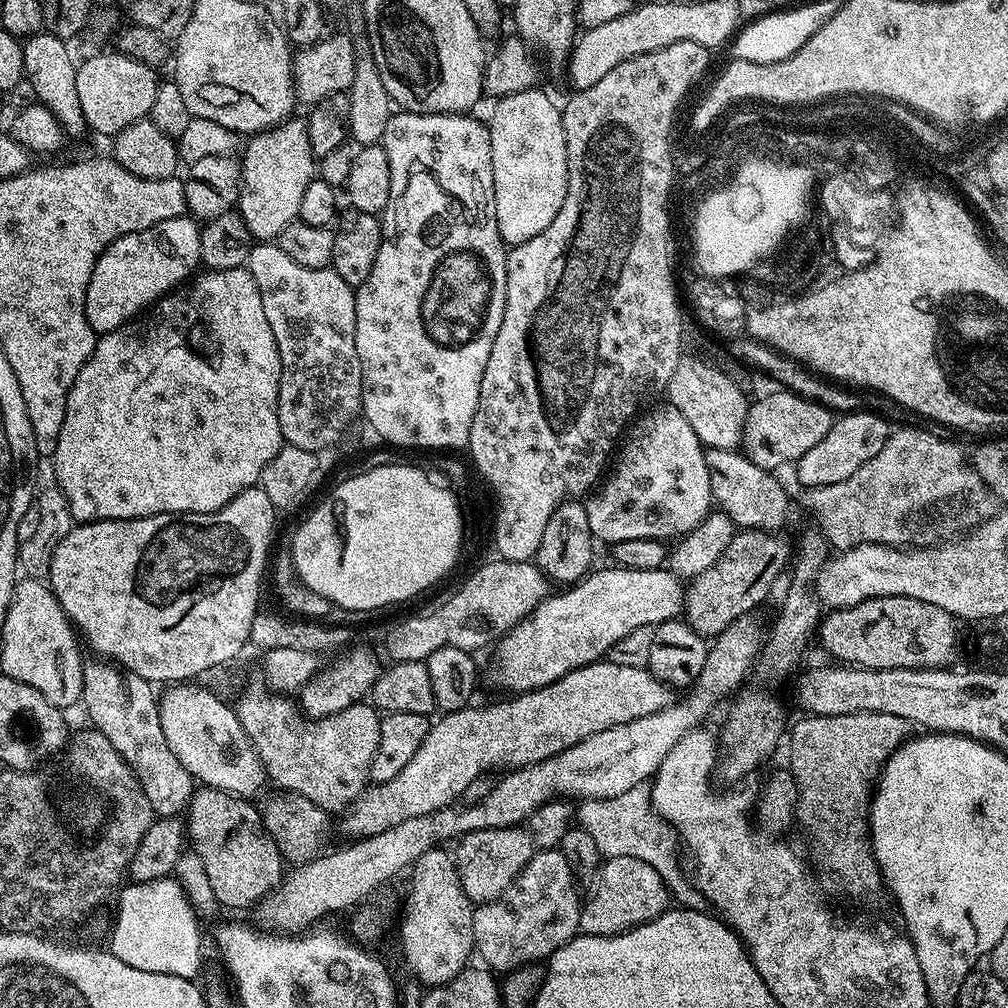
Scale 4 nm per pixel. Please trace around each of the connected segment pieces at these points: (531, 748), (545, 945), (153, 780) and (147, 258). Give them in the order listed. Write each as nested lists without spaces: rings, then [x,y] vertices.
[[[601,658],[594,664],[570,670],[545,688],[533,688],[531,692],[513,695],[513,700],[500,700],[486,708],[469,706],[457,712],[443,713],[439,717],[441,720],[429,727],[422,746],[414,750],[414,758],[410,758],[410,762],[406,762],[406,766],[402,766],[402,770],[394,774],[394,778],[365,787],[344,809],[339,817],[340,828],[348,838],[363,838],[382,834],[410,818],[433,815],[455,805],[468,785],[480,776],[491,773],[491,768],[519,770],[557,756],[562,750],[590,738],[590,734],[598,734],[598,730],[610,730],[610,726],[622,726],[626,722],[632,722],[634,718],[646,718],[646,714],[669,708],[674,702],[672,695],[673,689],[662,683],[647,668],[618,666],[607,658]]]
[[[559,847],[534,854],[499,900],[473,907],[474,948],[485,960],[481,961],[500,974],[521,968],[523,964],[547,961],[580,932],[582,900],[576,897],[575,886],[570,862],[566,862]]]
[[[104,658],[89,659],[84,665],[82,708],[88,711],[91,727],[110,738],[110,746],[128,763],[136,776],[144,797],[153,806],[180,799],[192,799],[194,781],[188,768],[178,762],[174,750],[166,742],[160,725],[158,692],[138,674],[127,671]]]
[[[185,214],[115,240],[98,258],[86,290],[84,309],[93,332],[118,330],[185,283],[201,263],[200,233],[201,225]]]

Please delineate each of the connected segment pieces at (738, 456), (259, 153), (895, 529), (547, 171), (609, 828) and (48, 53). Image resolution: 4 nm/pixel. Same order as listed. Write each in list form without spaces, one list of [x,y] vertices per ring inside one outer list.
[[[708,448],[704,453],[706,466],[710,474],[713,501],[718,505],[719,511],[726,513],[732,519],[733,525],[741,529],[759,528],[761,530],[780,530],[784,519],[788,516],[788,492],[775,480],[769,469],[750,462],[743,451],[726,448]]]
[[[289,118],[255,133],[242,148],[242,186],[238,213],[252,238],[272,242],[280,231],[300,215],[302,194],[317,175],[318,160],[310,150],[307,119]]]
[[[920,428],[893,431],[882,450],[878,450],[866,466],[854,470],[846,482],[809,488],[803,494],[805,506],[816,515],[820,530],[836,550],[857,548],[860,544],[887,544],[889,548],[904,548],[920,546],[925,542],[940,542],[991,520],[998,512],[996,496],[982,482],[971,463],[966,462],[959,446]]]
[[[539,87],[527,88],[518,94],[499,97],[495,101],[496,109],[492,112],[492,120],[487,121],[488,133],[490,134],[490,150],[492,151],[492,169],[494,170],[494,206],[496,207],[496,221],[498,230],[503,238],[505,245],[515,246],[522,242],[530,242],[534,234],[542,234],[550,222],[558,215],[558,210],[562,210],[562,202],[566,202],[566,186],[568,185],[568,159],[566,158],[566,134],[564,133],[564,118],[561,109],[556,108],[556,104],[547,96],[546,93],[540,92]]]
[[[643,787],[626,790],[623,799],[616,802],[604,802],[599,805],[600,824],[591,825],[590,831],[596,839],[596,845],[601,857],[629,856],[630,858],[642,858],[642,862],[650,862],[654,870],[662,878],[662,882],[668,887],[669,897],[677,905],[689,908],[695,912],[703,912],[706,908],[706,901],[702,893],[696,888],[691,879],[688,880],[680,873],[680,860],[676,857],[678,852],[678,840],[673,829],[665,824],[662,817],[656,815],[655,808],[644,804],[640,799],[646,796]]]
[[[41,30],[35,36],[29,36],[23,41],[24,71],[26,84],[32,87],[32,92],[39,103],[45,104],[58,118],[65,137],[80,136],[89,131],[88,122],[82,114],[82,102],[78,102],[78,82],[76,81],[77,61],[72,61],[72,52],[67,43],[59,40],[53,32]]]

